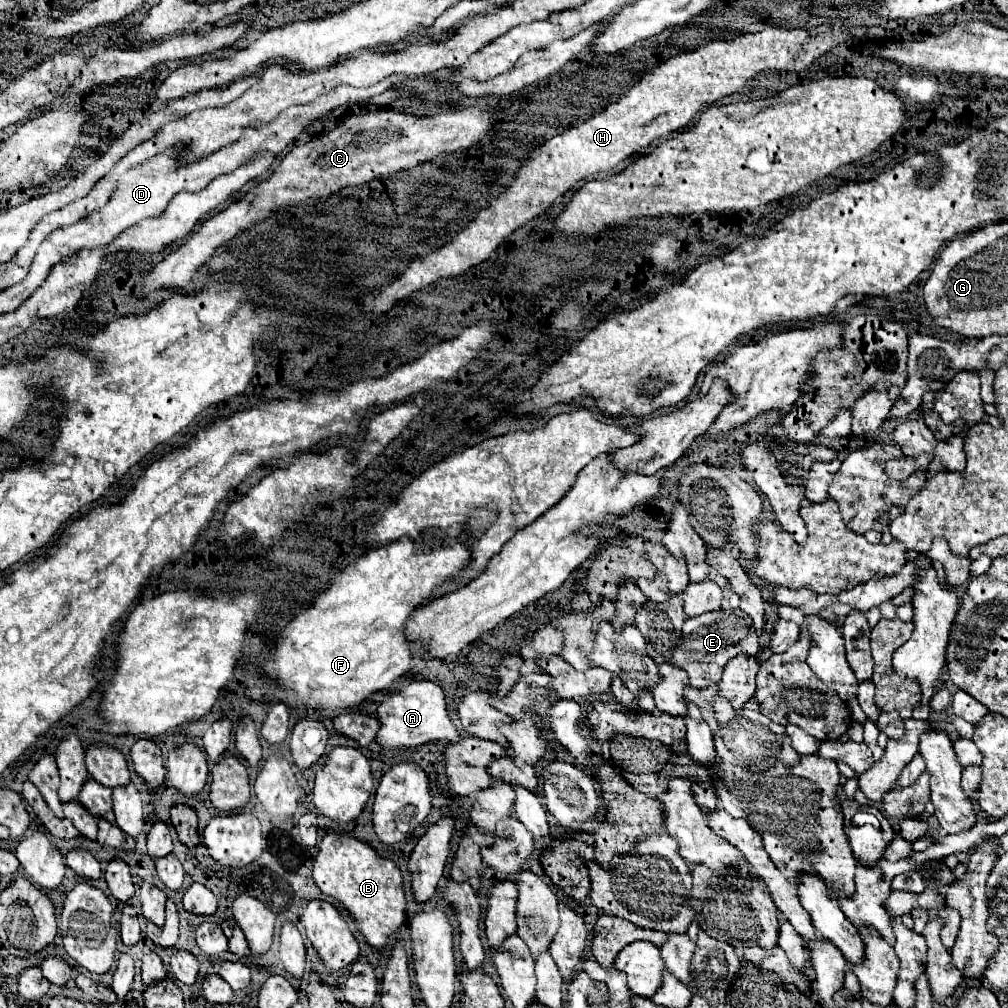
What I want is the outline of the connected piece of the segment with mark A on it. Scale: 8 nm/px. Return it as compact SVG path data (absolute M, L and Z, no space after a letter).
M412 681L408 687L400 689L398 693L394 693L386 701L382 701L374 715L380 721L376 743L386 749L390 749L390 747L416 747L416 745L436 741L436 739L456 741L460 737L448 717L444 689L432 681Z

